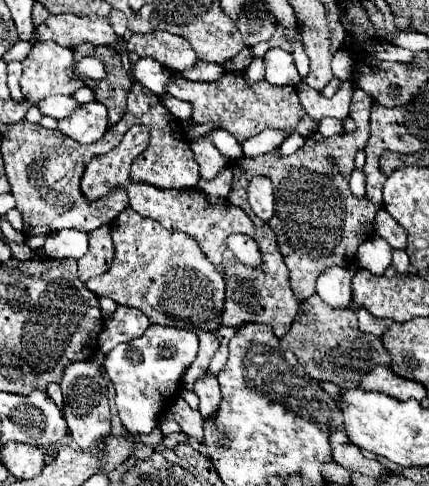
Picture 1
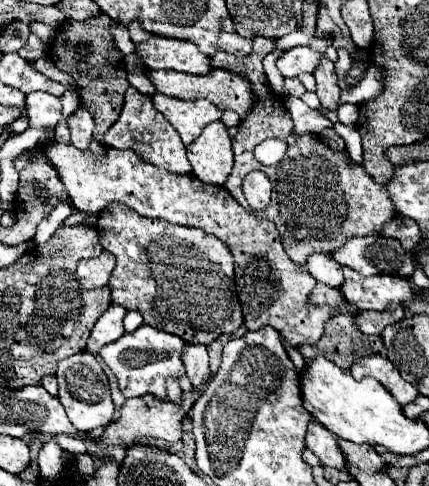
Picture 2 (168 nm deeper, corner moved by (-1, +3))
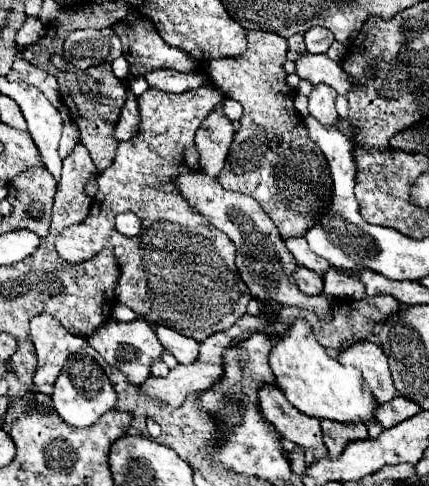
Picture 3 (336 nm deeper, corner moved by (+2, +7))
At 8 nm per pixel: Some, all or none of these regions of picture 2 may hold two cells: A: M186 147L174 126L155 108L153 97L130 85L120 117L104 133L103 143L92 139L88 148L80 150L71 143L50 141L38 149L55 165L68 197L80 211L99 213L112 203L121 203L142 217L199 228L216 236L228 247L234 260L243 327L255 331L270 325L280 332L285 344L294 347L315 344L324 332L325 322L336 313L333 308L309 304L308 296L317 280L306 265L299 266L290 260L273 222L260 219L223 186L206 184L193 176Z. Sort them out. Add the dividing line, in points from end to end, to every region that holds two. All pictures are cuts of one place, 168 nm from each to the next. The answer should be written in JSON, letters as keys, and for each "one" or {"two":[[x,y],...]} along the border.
{"A":{"two":[[103,143],[120,149],[130,148],[142,160],[163,167],[178,175],[191,173]]}}

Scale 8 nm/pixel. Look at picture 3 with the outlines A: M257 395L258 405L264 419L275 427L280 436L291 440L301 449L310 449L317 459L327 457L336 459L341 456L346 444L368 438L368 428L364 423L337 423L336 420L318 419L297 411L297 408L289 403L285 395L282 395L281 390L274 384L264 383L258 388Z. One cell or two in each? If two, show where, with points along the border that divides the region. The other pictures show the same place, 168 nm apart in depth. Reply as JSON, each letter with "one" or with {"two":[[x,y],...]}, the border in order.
{"A":{"two":[[320,419],[319,425],[322,442],[328,456]]}}

